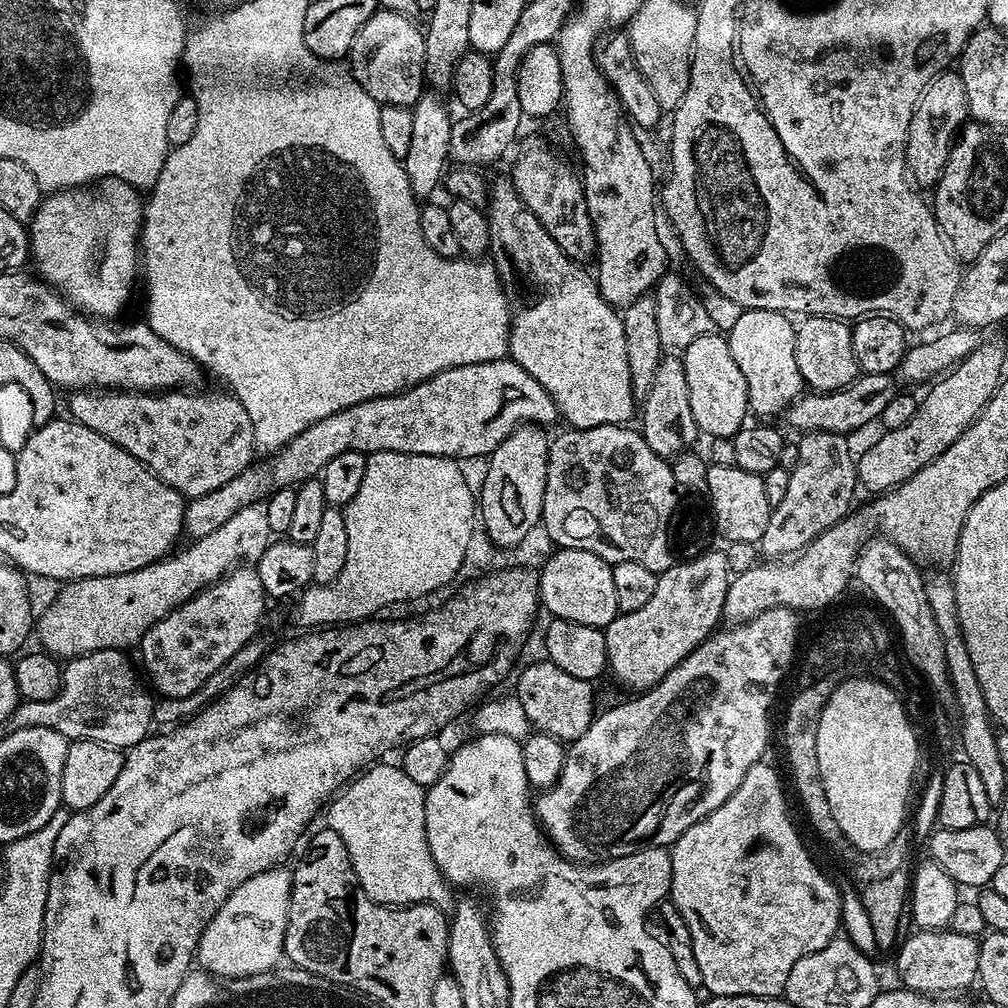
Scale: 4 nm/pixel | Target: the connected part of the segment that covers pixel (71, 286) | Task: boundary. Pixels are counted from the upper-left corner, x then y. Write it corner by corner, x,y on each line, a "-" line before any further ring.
104,178
99,181
99,184
100,189
98,189
93,196
88,196
89,189
84,186
75,190
65,190
63,192
53,192
45,195
37,206
36,213
32,215
30,227
28,228
28,243
30,245
30,256
34,261
34,264
36,260
37,270
35,269
35,271
38,273
39,279
43,280
45,284
51,284
52,287
57,290
62,290
63,295
73,308
92,318
102,318
106,312
112,312
115,317
119,317
121,314
116,311
116,304
108,304
108,300
122,300
128,304
130,297
132,296
132,283
134,283
135,280
138,280
137,269
135,272
132,267
134,267
135,264
137,267
138,264
138,237
142,227
142,196
137,189
130,187
125,180

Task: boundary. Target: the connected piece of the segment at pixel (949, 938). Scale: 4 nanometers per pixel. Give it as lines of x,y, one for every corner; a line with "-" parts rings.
916,930
913,933
908,941
905,939
899,945
895,953
896,972
900,975
899,983
903,987
912,992
922,992
925,996
943,997
945,994
960,994
963,988
977,983
980,950
980,940
977,937
958,934
951,930

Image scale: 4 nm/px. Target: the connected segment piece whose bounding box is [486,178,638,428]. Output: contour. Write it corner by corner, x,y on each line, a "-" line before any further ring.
511,179
491,181
486,215
490,230
490,260
496,266
496,273
501,278
507,277
509,264
517,282
528,291
524,309
512,318
508,356
550,394
563,422
568,423
565,425
572,428
627,425
632,411
633,416
637,411
638,401
630,386
630,362
626,362
626,334
622,334
621,313
606,302
595,275
589,269
587,272
583,263
568,257
562,246
546,234
546,226
542,226
526,202
522,202

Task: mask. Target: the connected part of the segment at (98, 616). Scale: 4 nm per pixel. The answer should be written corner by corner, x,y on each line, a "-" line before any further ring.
266,503
251,504
238,510
238,514
234,514
234,518
227,520
224,525
218,526
218,530
206,534
206,538
191,541
185,552
177,551
175,554
169,554
142,570
134,570
117,576
95,576
65,583
61,587
64,589
57,594
56,601
41,616
40,613
38,616
38,632
40,628
40,640
44,643
41,644
43,651
57,658
71,658
107,648
131,649
131,644
132,647
139,645
144,632
150,630
152,625
170,614
180,604
186,603
208,585
228,575
241,561
259,560
273,540
274,534
266,518

